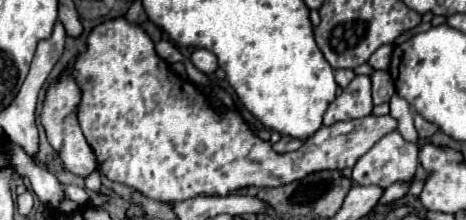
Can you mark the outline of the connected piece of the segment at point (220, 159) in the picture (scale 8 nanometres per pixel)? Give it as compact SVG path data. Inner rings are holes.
M125 18L107 20L93 28L87 42L87 52L73 60L73 76L83 92L79 104L83 134L97 156L99 170L103 172L105 166L105 176L109 180L139 190L157 202L173 204L195 198L197 194L227 196L245 186L283 186L301 180L311 172L353 168L377 140L397 128L397 120L391 116L365 116L361 120L347 120L345 124L323 126L307 138L299 150L277 154L269 142L251 132L237 112L225 110L217 114L195 84L179 80L171 66L157 56L151 38L137 24L129 24Z

